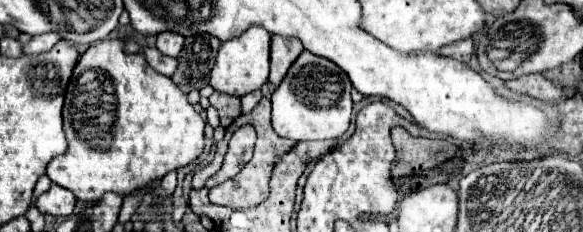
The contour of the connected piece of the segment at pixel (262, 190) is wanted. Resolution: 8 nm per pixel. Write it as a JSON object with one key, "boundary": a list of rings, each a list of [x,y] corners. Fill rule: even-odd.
{"boundary":[[[262,98],[258,102],[258,106],[248,112],[248,114],[242,114],[234,120],[236,126],[242,126],[242,124],[252,124],[258,132],[258,140],[256,140],[256,150],[254,150],[254,156],[250,160],[250,164],[246,164],[234,178],[226,180],[224,184],[218,184],[216,188],[210,188],[208,192],[208,198],[212,204],[218,204],[218,206],[228,206],[232,210],[240,210],[240,208],[248,208],[248,206],[256,206],[260,204],[266,194],[268,194],[268,180],[270,180],[270,174],[272,174],[272,166],[274,166],[274,160],[276,156],[282,156],[286,154],[296,142],[290,142],[288,138],[282,138],[274,132],[272,124],[270,124],[270,100],[268,98]]]}

